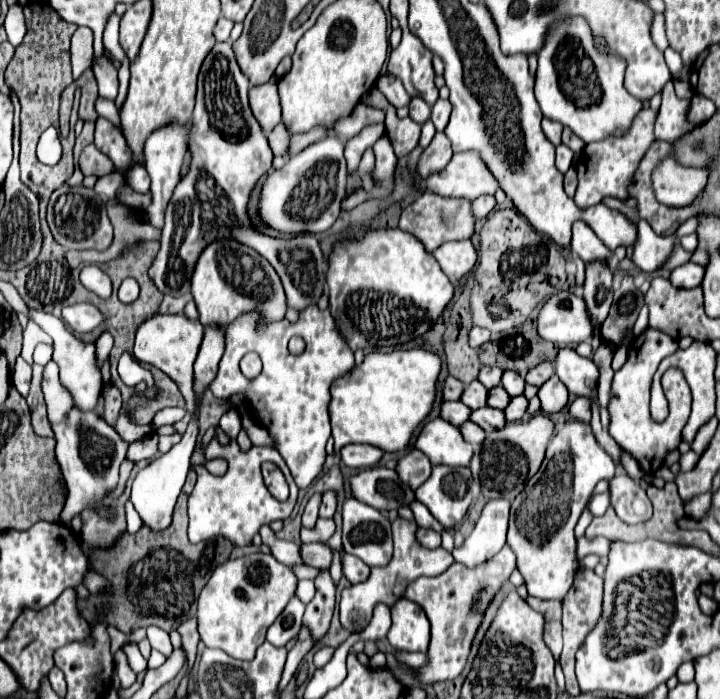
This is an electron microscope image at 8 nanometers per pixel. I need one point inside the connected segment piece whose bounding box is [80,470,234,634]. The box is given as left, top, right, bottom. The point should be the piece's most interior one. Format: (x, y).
(167, 569)

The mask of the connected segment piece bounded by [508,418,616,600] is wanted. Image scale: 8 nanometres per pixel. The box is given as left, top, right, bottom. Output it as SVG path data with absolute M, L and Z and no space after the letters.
M568 418L566 424L552 436L540 470L526 484L524 492L520 492L520 496L516 496L516 500L512 502L512 512L510 512L508 544L516 554L518 570L524 576L524 584L526 584L530 596L536 596L540 600L562 600L566 596L566 592L572 588L572 580L578 570L574 526L594 490L594 486L600 480L612 478L614 470L616 470L614 460L600 448L600 444L596 442L596 438L592 434L590 424Z

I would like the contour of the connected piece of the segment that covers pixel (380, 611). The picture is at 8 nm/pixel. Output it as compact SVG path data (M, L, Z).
M376 604L374 608L374 616L370 620L370 624L366 626L366 630L362 630L358 634L358 640L380 640L386 638L386 632L390 630L390 606L386 604Z

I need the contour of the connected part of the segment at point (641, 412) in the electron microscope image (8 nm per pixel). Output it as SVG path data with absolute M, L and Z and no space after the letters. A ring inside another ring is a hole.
M648 328L640 336L640 340L638 338L632 340L626 364L612 378L612 390L610 390L610 402L608 402L608 412L610 412L610 428L608 428L608 432L618 442L618 446L622 450L630 452L638 460L640 468L646 474L656 472L662 466L666 452L676 450L680 440L682 440L684 416L678 414L676 422L654 422L650 418L650 408L648 408L652 376L654 376L660 360L670 356L676 350L678 350L676 340L662 334L660 330ZM638 342L640 342L640 348L638 348Z

